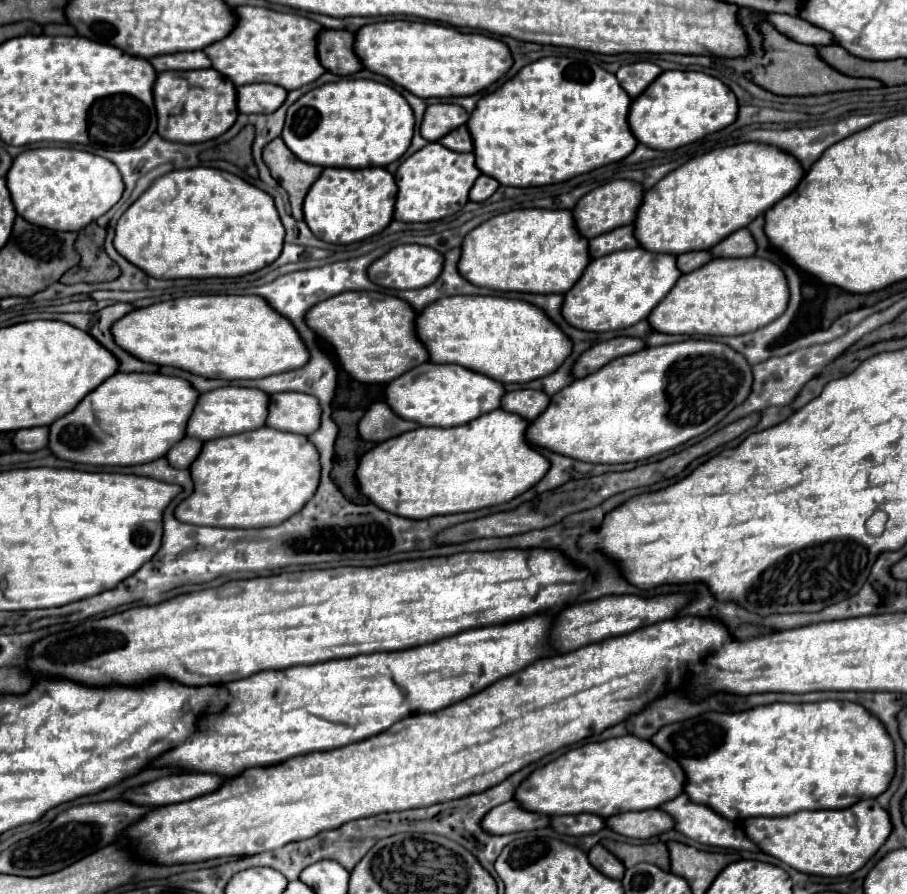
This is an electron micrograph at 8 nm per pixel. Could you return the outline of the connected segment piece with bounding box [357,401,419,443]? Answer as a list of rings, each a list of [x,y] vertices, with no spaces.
[[[385,401],[371,403],[369,409],[365,411],[365,415],[361,417],[361,421],[357,423],[359,437],[363,441],[371,441],[371,443],[381,443],[385,439],[397,437],[397,435],[401,435],[409,429],[417,429],[417,427],[419,427],[417,423],[397,417]]]

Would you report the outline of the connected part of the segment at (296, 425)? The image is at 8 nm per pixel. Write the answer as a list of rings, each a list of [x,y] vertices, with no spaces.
[[[273,393],[269,395],[267,425],[279,431],[311,435],[321,423],[321,407],[317,399],[305,393]]]

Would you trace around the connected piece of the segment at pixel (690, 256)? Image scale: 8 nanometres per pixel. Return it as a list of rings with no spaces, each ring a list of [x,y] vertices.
[[[689,251],[689,253],[683,253],[683,255],[677,255],[677,269],[681,273],[689,273],[689,271],[699,269],[707,261],[711,261],[711,253],[707,253],[707,251]]]

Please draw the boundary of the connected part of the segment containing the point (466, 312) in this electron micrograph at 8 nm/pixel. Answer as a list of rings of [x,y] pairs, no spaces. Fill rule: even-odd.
[[[465,295],[465,297],[445,297],[437,299],[415,319],[417,339],[425,345],[431,363],[455,363],[487,375],[501,383],[527,383],[539,377],[549,375],[557,369],[571,353],[571,341],[565,333],[535,305],[529,305],[519,299],[491,297],[491,295]]]

